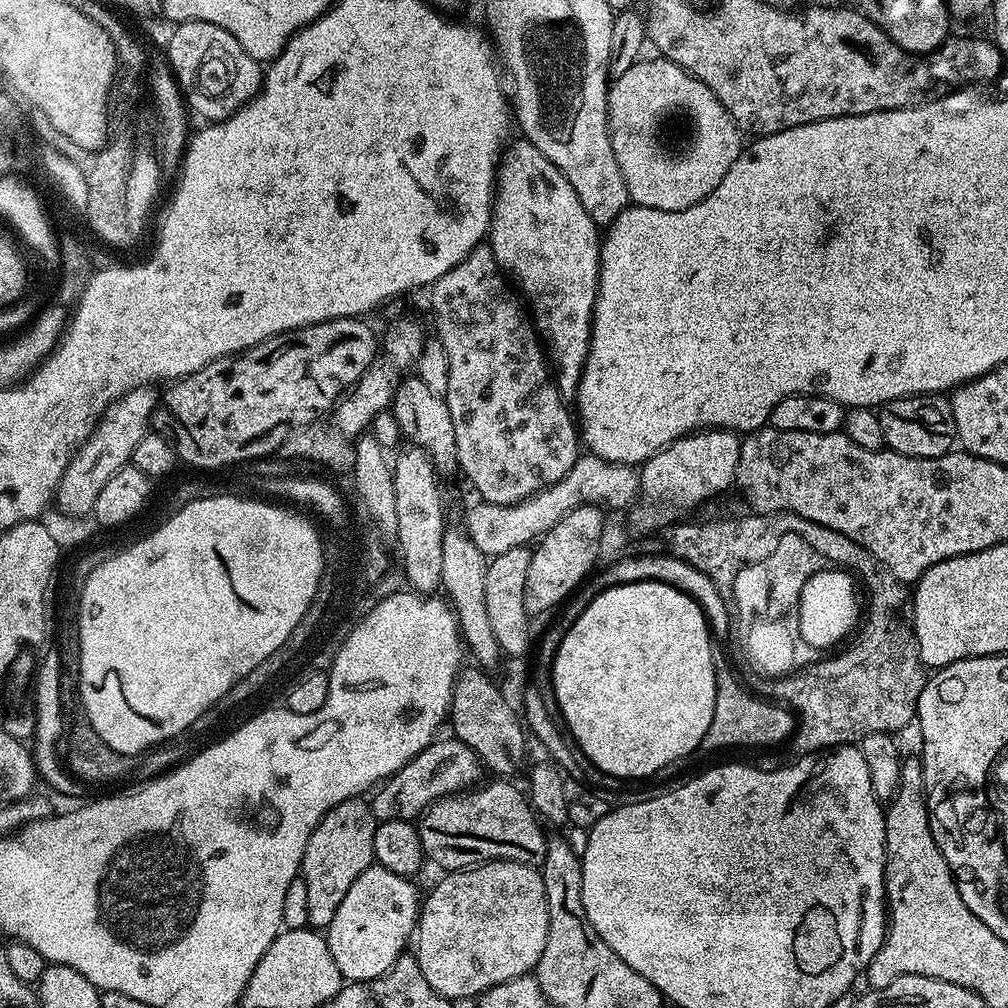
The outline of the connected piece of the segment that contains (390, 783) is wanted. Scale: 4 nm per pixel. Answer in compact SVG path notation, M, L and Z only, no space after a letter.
M455 738L437 739L422 754L418 754L402 770L388 777L371 793L370 807L377 821L407 820L415 821L432 804L444 796L452 796L465 790L472 790L481 783L482 765L474 750Z

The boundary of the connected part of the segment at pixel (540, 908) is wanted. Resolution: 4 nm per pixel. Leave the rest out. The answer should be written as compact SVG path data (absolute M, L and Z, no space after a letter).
M491 860L441 876L432 893L423 897L414 933L414 955L426 982L438 994L459 1002L479 997L498 982L529 975L542 958L548 933L548 895L541 869L518 861Z

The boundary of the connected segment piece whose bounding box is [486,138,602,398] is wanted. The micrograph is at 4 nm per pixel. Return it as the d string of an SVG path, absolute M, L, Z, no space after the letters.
M523 138L517 140L516 145L513 143L511 147L501 155L500 167L496 169L496 187L492 197L492 227L488 229L486 240L501 269L503 269L512 280L513 278L516 279L517 285L515 284L515 287L519 289L520 292L521 290L524 291L524 294L522 293L523 299L530 309L534 326L541 338L541 343L544 345L547 357L555 370L556 375L554 379L559 386L560 393L562 393L565 398L570 398L575 395L577 386L580 384L581 372L584 369L585 358L587 358L589 352L589 338L592 336L592 311L596 305L596 291L598 290L598 282L600 281L600 241L602 236L598 231L598 225L592 221L590 214L586 214L582 202L578 202L578 194L574 190L574 186L570 186L570 182L566 182L566 178L563 174L561 174L533 144L529 144L528 141Z

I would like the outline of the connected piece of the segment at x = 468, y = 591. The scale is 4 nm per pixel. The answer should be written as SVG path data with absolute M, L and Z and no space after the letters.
M449 527L444 533L444 545L442 546L442 578L440 579L443 591L450 601L456 614L456 620L460 623L462 639L477 665L485 670L492 670L502 653L498 640L494 636L493 627L490 626L489 615L486 614L485 581L489 564L489 557L474 546L474 542L464 531L463 527Z

